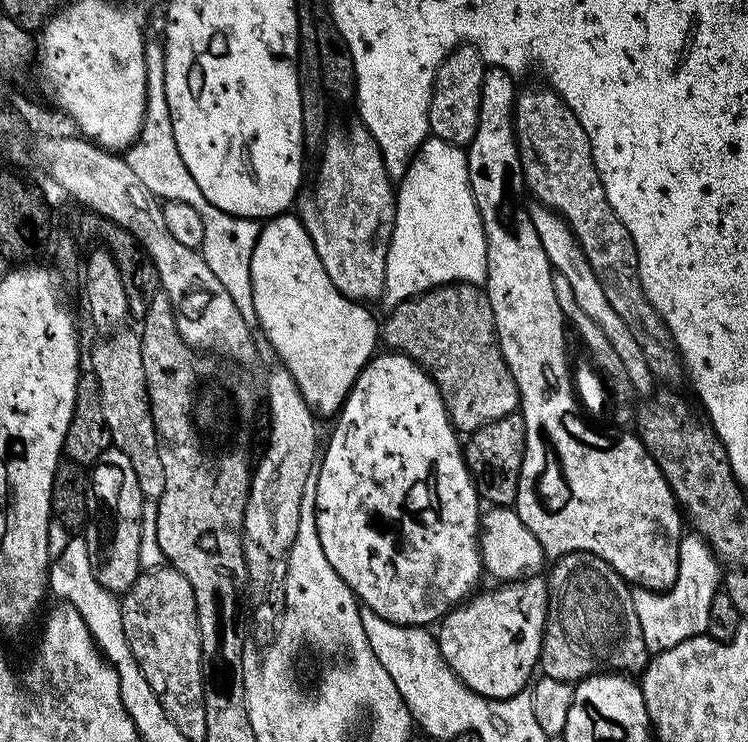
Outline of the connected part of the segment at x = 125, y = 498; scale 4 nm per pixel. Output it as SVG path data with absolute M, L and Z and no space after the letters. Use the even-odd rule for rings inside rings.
M111 446L91 465L87 478L88 520L84 523L82 535L90 550L90 566L94 566L94 578L98 578L98 586L113 594L123 594L131 588L142 571L139 536L145 489L138 474L134 474L134 466L130 466L130 458L126 458L122 450Z

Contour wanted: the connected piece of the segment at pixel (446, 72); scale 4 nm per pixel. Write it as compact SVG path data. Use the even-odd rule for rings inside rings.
M461 45L440 63L432 83L432 97L428 107L428 131L451 144L468 145L478 130L480 95L486 65L480 52L471 45Z

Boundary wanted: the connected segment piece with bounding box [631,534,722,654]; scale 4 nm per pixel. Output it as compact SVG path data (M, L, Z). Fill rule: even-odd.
M695 534L683 535L679 546L678 578L675 579L674 586L662 593L648 588L631 591L635 613L642 627L643 641L648 650L655 654L692 637L705 635L709 626L710 602L714 602L716 593L721 588L722 568L711 545Z

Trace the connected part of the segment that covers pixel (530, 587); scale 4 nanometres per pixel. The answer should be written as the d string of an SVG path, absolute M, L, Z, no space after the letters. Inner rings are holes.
M543 575L529 576L492 586L489 592L477 591L456 605L439 621L438 643L442 658L467 688L491 700L505 700L517 696L529 687L533 679L532 668L540 663L544 627L548 625L548 582Z

